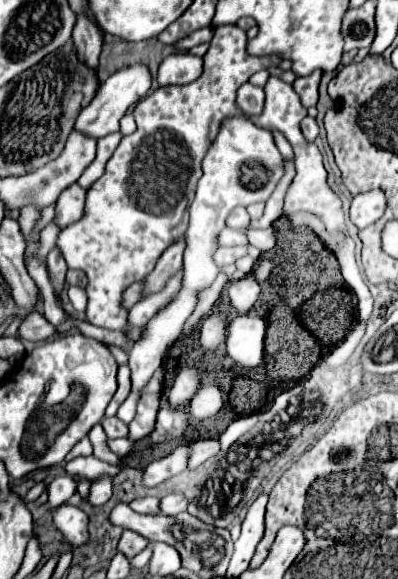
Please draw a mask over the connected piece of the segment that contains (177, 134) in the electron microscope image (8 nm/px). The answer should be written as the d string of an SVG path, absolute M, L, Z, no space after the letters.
M232 24L232 26L220 26L220 28L214 30L214 38L210 40L210 50L208 50L206 56L204 56L204 72L202 72L202 76L200 76L198 80L194 80L194 82L190 82L190 84L184 84L184 86L166 86L166 88L158 88L154 94L150 94L150 96L146 96L144 100L140 100L140 104L134 108L134 116L136 116L138 128L136 128L134 134L124 136L124 138L120 140L118 148L116 148L114 154L112 154L112 158L106 162L106 172L104 172L104 176L100 176L100 178L88 188L88 192L86 192L86 218L82 218L82 222L76 222L74 226L68 226L66 230L62 230L62 232L58 234L58 240L56 240L56 248L62 252L62 256L64 256L66 264L68 264L68 268L80 268L80 270L84 270L86 276L88 276L88 284L86 284L86 296L88 296L86 320L88 320L90 324L100 326L100 328L108 328L108 330L122 330L132 342L140 340L140 328L130 326L130 322L128 322L128 310L126 310L126 308L130 308L134 302L138 302L138 300L142 298L142 294L144 294L144 284L146 284L142 278L146 278L146 276L154 270L156 260L158 260L158 256L162 254L162 250L166 250L166 246L170 246L170 242L174 242L174 238L180 238L180 236L174 236L172 230L182 222L184 212L188 210L190 200L194 198L196 182L198 182L198 178L202 176L200 162L202 162L206 150L210 148L210 144L214 142L214 138L216 138L216 134L218 134L218 130L220 130L222 120L228 118L228 116L238 116L238 114L240 114L240 110L236 108L236 102L234 102L236 90L238 90L244 82L248 82L248 78L250 78L254 72L258 72L258 70L262 70L262 68L268 68L268 66L272 66L272 64L278 66L280 62L282 62L282 60L278 60L278 56L262 56L262 58L250 56L250 54L246 52L246 32L240 30L236 24Z

